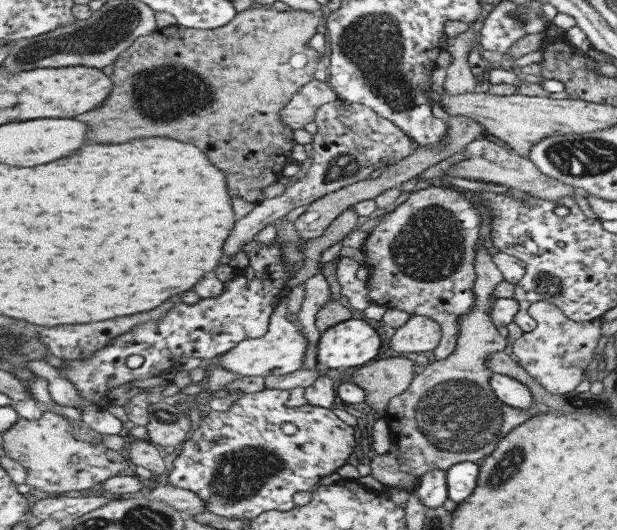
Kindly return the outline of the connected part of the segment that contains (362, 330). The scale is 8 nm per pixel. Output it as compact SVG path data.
M351 318L323 332L317 348L321 368L361 367L378 356L382 338L366 320Z

